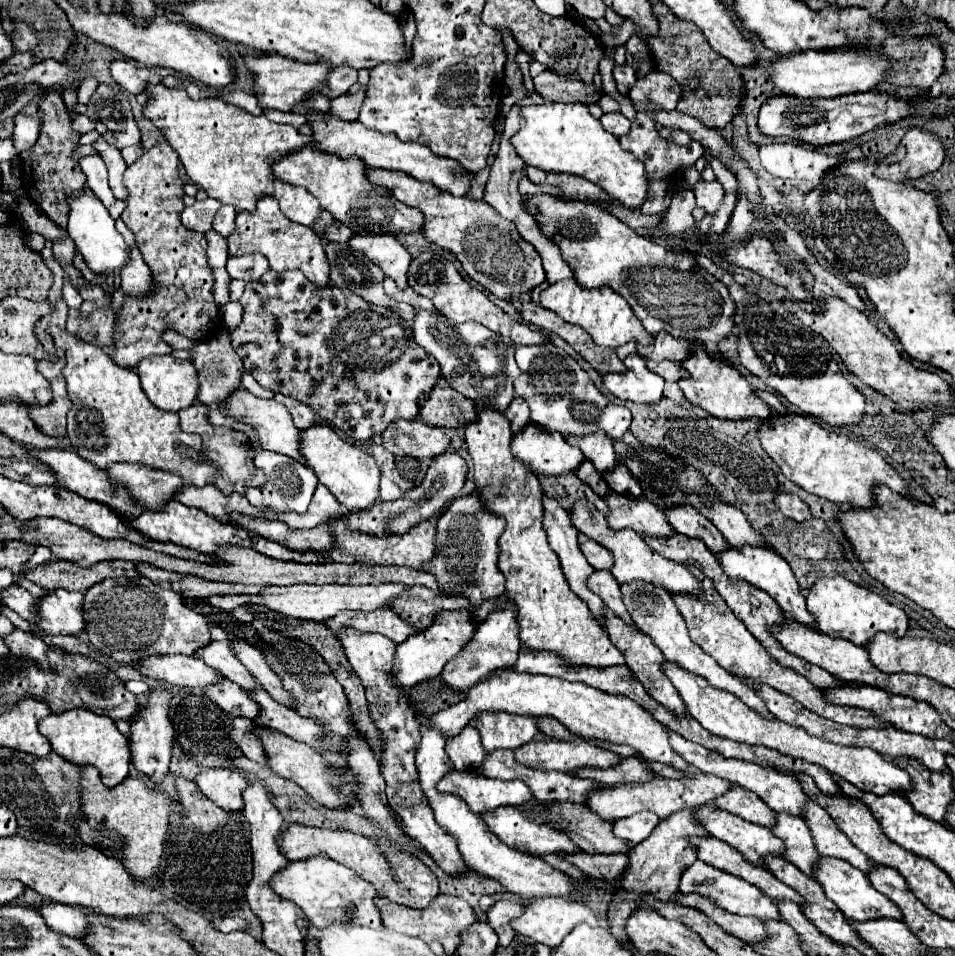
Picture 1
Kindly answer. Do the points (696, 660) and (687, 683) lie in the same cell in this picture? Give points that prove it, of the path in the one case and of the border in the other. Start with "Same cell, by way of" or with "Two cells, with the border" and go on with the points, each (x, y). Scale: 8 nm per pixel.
Two cells, with the border (666, 661), (680, 665), (683, 670), (691, 674), (702, 676), (711, 686), (726, 690), (737, 696), (740, 700)

